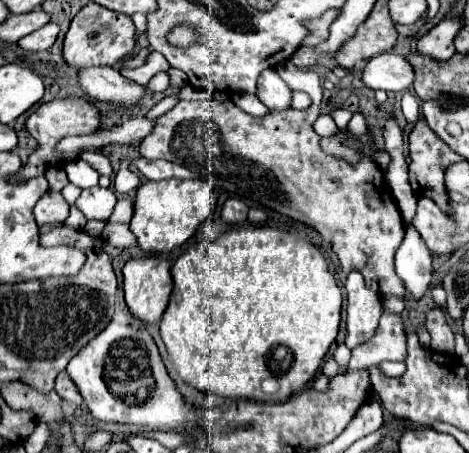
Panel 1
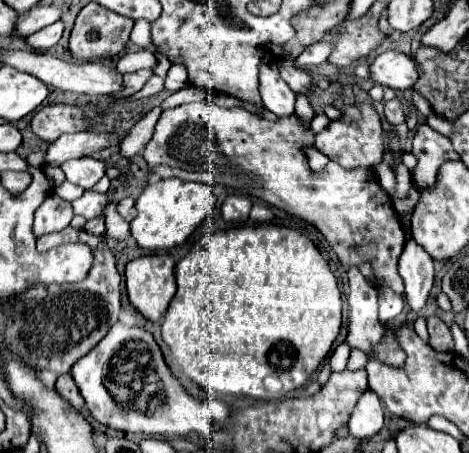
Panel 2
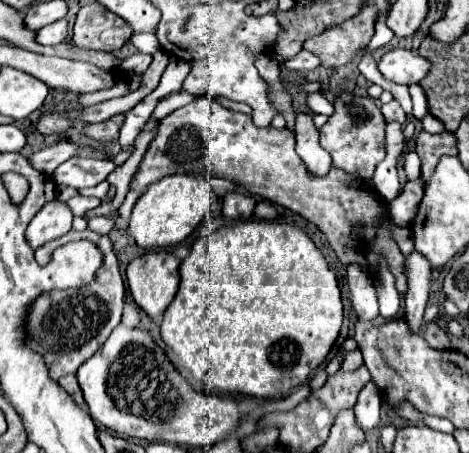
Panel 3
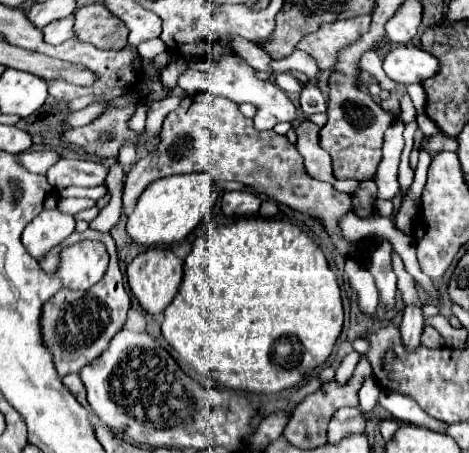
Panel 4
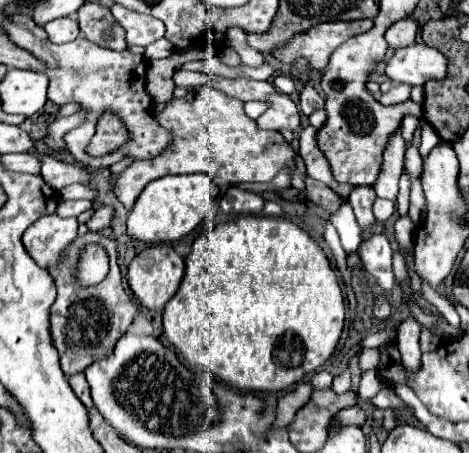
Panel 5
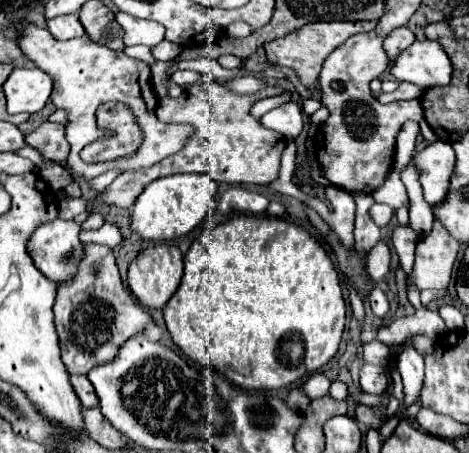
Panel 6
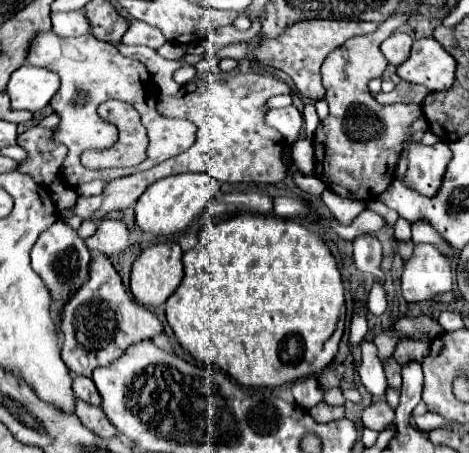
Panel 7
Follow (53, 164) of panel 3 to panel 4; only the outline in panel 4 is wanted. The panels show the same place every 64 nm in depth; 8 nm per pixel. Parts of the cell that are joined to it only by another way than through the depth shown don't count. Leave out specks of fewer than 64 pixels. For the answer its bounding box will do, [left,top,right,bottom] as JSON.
[18,152,58,174]

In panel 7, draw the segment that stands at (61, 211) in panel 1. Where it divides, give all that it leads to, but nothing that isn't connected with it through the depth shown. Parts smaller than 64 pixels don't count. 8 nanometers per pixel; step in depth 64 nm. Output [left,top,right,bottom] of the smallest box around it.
[32,220,90,328]

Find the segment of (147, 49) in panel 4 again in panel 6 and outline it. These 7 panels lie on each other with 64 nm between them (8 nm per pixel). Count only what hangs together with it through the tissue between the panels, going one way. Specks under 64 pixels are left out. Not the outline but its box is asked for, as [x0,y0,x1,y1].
[152,40,182,62]

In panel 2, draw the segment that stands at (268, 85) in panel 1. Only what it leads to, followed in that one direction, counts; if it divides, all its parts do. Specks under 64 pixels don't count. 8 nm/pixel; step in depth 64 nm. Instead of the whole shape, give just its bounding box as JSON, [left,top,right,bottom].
[260,62,296,116]

